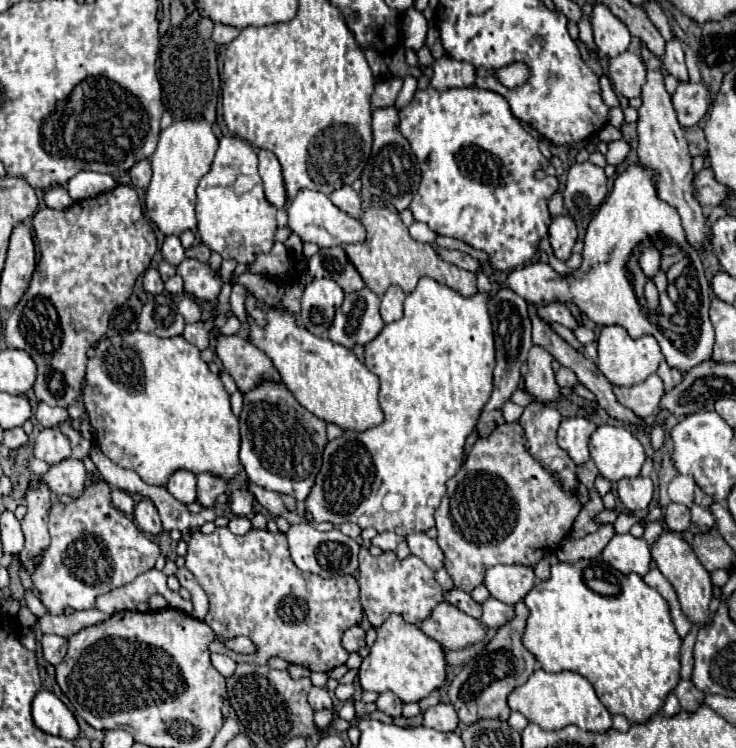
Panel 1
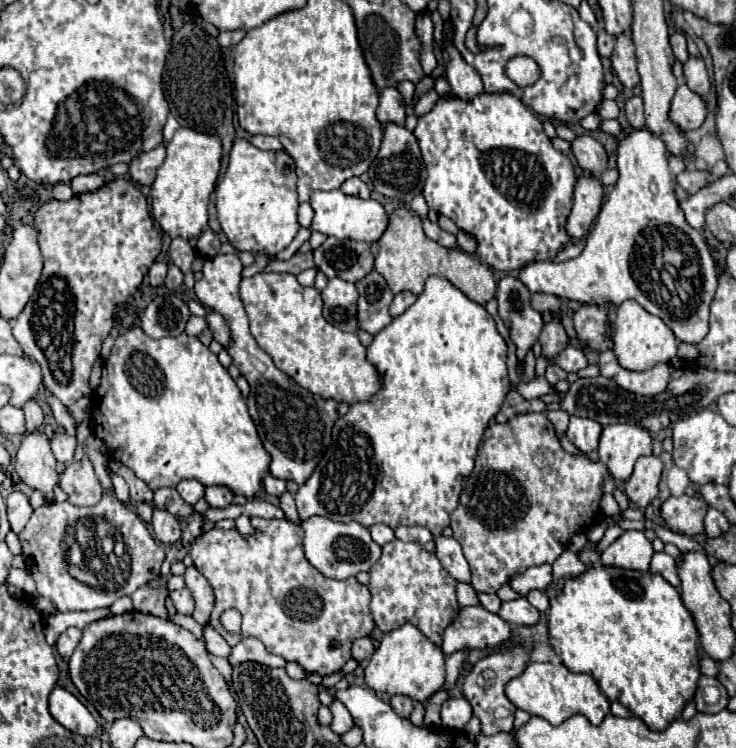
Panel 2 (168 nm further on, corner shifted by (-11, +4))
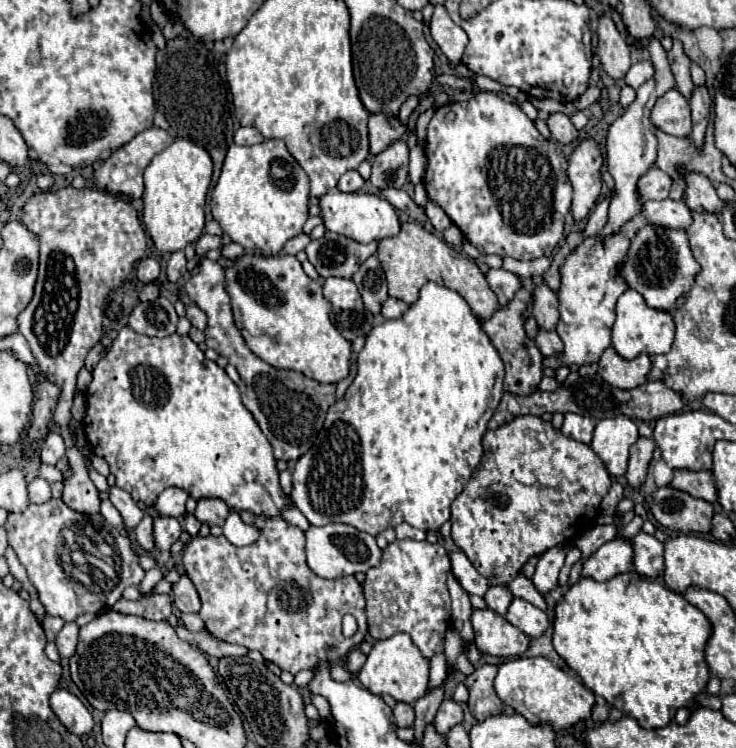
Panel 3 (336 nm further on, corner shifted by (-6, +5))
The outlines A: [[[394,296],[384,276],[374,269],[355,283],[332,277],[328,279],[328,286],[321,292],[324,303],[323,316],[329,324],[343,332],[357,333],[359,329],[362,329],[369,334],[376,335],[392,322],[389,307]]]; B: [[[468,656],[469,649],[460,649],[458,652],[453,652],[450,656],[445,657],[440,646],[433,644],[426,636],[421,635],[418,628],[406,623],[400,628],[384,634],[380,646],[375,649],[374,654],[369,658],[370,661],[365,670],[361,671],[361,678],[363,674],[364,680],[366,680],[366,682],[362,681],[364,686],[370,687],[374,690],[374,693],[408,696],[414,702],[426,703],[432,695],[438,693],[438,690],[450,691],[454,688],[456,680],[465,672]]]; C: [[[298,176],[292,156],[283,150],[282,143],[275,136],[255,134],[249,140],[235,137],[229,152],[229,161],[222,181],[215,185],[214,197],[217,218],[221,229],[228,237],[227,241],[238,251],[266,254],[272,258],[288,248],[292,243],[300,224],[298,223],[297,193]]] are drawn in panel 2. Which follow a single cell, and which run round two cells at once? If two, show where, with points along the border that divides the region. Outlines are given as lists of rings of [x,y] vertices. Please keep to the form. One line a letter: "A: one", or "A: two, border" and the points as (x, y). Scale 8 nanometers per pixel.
A: two, border (355, 283), (355, 288), (358, 292), (356, 317), (359, 328)
B: two, border (445, 657), (444, 680), (441, 689)
C: two, border (247, 142), (259, 149), (282, 150)

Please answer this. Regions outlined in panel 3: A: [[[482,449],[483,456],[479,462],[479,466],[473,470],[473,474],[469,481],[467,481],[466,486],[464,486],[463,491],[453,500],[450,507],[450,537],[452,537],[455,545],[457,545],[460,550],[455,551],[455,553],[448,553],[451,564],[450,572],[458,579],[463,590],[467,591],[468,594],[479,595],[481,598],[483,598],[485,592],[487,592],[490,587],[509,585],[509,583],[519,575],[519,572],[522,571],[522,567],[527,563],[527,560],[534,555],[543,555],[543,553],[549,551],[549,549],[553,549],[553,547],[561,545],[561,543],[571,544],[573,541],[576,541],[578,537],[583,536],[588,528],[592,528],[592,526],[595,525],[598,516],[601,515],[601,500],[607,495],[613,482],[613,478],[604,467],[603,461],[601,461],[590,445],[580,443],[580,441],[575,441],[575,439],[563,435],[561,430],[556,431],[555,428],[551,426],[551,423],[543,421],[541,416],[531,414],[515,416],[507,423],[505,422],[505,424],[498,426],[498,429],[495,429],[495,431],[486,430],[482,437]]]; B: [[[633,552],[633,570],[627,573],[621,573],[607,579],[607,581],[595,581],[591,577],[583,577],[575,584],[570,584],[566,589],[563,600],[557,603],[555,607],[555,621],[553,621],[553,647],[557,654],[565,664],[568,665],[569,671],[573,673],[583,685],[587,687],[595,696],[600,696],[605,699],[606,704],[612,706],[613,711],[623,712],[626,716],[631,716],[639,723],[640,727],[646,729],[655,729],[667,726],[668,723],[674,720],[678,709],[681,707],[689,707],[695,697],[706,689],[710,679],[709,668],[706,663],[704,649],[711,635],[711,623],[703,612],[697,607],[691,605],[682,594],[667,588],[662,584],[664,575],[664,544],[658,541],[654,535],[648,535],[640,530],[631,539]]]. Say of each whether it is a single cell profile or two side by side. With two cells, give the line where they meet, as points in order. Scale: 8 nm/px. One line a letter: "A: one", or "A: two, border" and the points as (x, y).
A: two, border (459, 550), (474, 568), (490, 586)
B: two, border (633, 570), (647, 577), (661, 582)

